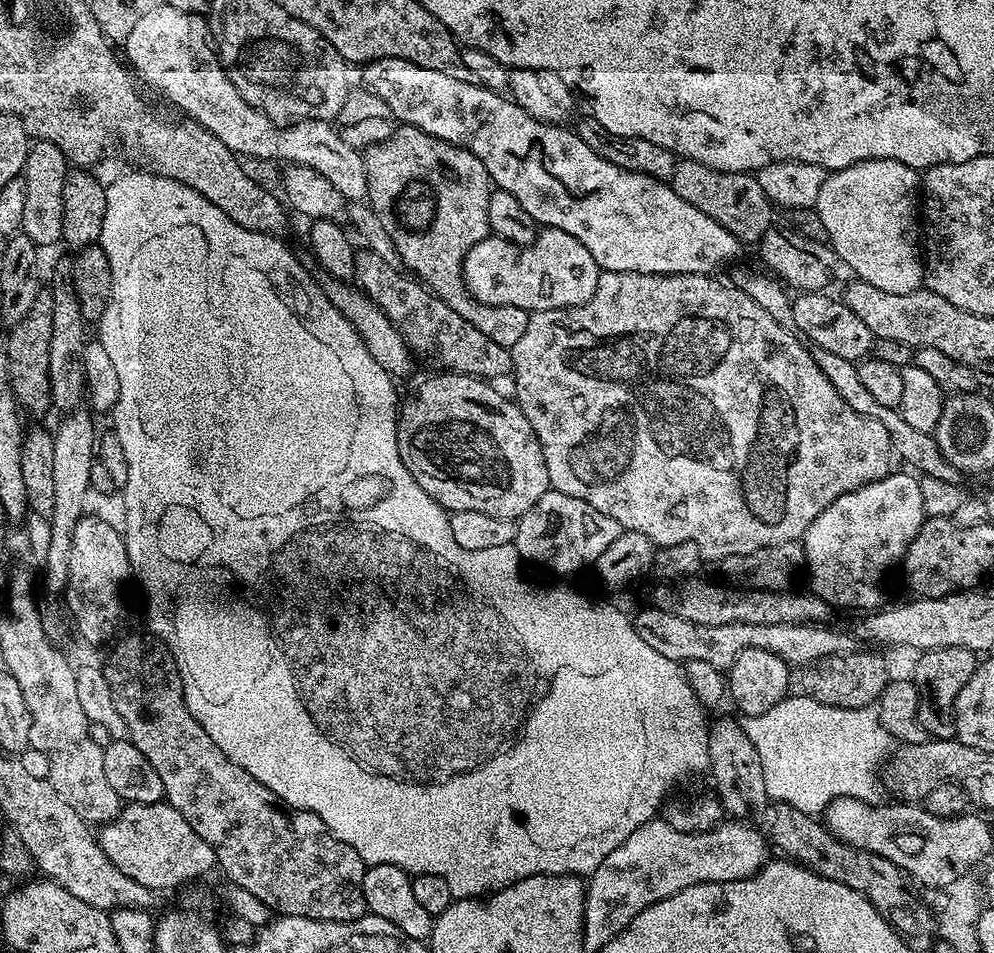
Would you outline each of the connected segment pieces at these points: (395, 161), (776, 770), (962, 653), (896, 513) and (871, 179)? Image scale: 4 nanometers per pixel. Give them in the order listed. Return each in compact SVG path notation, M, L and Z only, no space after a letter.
M407 126L397 127L387 140L373 144L363 153L363 158L368 183L367 203L396 244L400 264L432 295L446 302L454 314L486 334L491 341L511 350L522 338L522 334L526 334L530 313L514 306L495 308L478 302L468 292L462 271L468 251L490 235L487 210L494 185L488 178L486 166L482 166L482 162L478 162L478 158L474 158L474 154L465 148L447 144L421 129Z
M792 694L764 714L747 717L743 725L760 755L762 774L771 801L789 804L799 812L820 814L832 801L843 796L872 802L877 799L880 788L882 792L882 780L878 773L893 751L894 737L883 728L875 707L835 708L803 694Z
M946 646L945 648L929 648L921 651L910 672L910 679L916 684L917 694L920 696L917 702L917 718L920 724L928 732L929 737L937 740L950 740L956 734L956 699L958 690L970 682L970 674L974 674L978 663L977 653L966 650L962 646Z
M893 471L883 480L842 494L804 532L802 545L807 560L806 576L812 579L811 591L829 606L867 609L875 605L884 579L895 568L897 571L910 542L914 542L926 517L919 479L904 472Z
M863 160L854 166L846 166L829 171L822 182L822 190L818 190L816 199L815 213L821 218L822 223L826 226L828 235L827 243L833 252L836 253L839 263L844 264L852 271L851 275L858 280L870 282L870 286L878 286L878 290L886 290L886 294L910 294L915 288L921 287L926 280L926 268L922 263L922 224L918 219L918 193L922 188L922 176L919 171L902 162L893 160Z

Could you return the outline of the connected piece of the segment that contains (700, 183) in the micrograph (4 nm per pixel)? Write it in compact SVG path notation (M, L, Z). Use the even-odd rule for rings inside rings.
M681 159L670 183L674 194L678 194L682 202L694 206L694 210L702 210L706 218L714 218L714 222L718 222L718 226L732 234L741 245L755 245L766 234L766 230L773 227L774 205L766 198L766 194L762 194L762 186L758 186L755 175L714 170L702 162Z

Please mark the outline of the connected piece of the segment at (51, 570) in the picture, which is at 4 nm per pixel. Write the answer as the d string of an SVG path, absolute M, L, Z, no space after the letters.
M72 410L57 428L54 428L54 510L49 519L50 550L46 557L46 584L56 594L63 593L67 585L70 546L74 536L74 526L85 515L82 501L91 488L91 466L96 455L98 428L92 425L93 413L86 410Z

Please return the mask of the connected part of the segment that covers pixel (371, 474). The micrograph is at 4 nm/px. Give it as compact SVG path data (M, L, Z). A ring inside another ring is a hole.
M124 176L113 184L107 185L106 218L102 222L102 234L99 245L106 258L110 258L112 271L112 293L110 302L98 322L100 334L98 340L110 354L114 369L118 376L120 396L114 407L116 425L114 431L122 442L122 450L126 450L126 486L122 489L126 504L126 528L122 533L124 545L128 551L128 563L131 575L136 576L138 583L144 587L144 596L148 599L148 624L151 635L159 638L173 652L174 662L178 666L178 674L184 678L184 705L195 718L202 730L210 734L214 746L222 750L226 758L230 758L246 774L258 778L262 786L272 789L272 793L281 801L285 801L289 809L302 808L307 812L318 814L322 822L328 824L328 831L346 846L354 846L364 860L365 865L393 864L409 874L429 872L438 874L438 878L446 878L446 886L450 886L450 894L456 900L484 898L493 892L500 892L506 886L518 882L527 876L578 876L587 878L597 866L614 850L614 846L622 846L626 838L638 826L653 819L644 814L644 770L662 770L664 774L684 770L686 766L686 750L688 744L698 736L706 734L705 709L702 707L691 682L684 675L683 667L670 658L662 658L658 650L646 646L642 638L638 638L633 621L628 620L612 604L595 604L587 600L580 592L571 592L568 588L556 584L553 588L539 588L524 577L520 553L513 546L493 546L491 550L464 550L454 540L450 532L449 513L441 506L399 463L400 455L396 445L396 421L398 419L398 400L388 396L392 392L393 377L389 376L382 366L378 366L370 351L363 344L362 338L352 328L352 324L324 296L324 289L315 280L308 277L308 272L296 261L296 256L275 235L267 232L251 232L238 222L234 222L218 206L214 206L202 194L198 194L177 180L148 176ZM276 680L298 680L296 696L300 696L300 708L304 710L304 724L316 724L312 740L304 738L288 720L284 720L286 708L296 708L296 700L286 694Z

